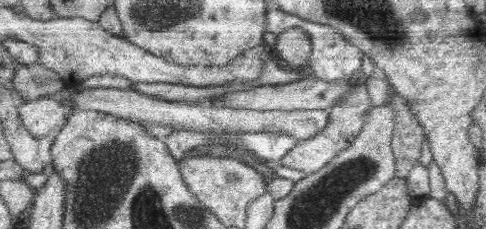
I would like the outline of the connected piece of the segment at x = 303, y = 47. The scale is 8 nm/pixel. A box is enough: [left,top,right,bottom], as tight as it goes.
[271,28,311,66]

